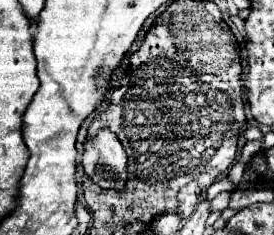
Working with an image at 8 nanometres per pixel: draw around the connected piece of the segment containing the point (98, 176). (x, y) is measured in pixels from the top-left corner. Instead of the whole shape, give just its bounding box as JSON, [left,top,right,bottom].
[83,130,127,190]

